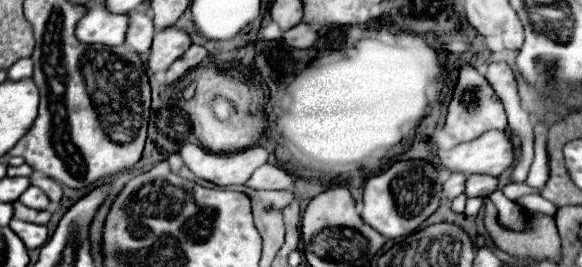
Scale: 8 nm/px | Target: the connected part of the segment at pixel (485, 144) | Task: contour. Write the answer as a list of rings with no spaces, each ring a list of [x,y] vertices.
[[[484,132],[476,140],[458,144],[440,156],[454,172],[500,176],[514,164],[514,142],[506,132]]]

